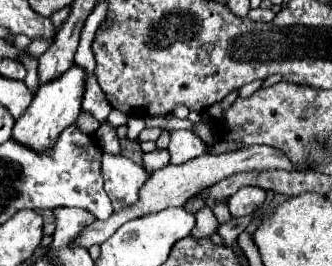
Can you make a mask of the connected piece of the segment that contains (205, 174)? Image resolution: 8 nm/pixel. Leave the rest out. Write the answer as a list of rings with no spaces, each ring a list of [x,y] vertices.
[[[246,146],[242,150],[218,154],[218,156],[204,154],[204,156],[192,158],[190,162],[178,164],[178,166],[168,164],[166,168],[160,168],[150,176],[146,186],[142,186],[142,190],[140,190],[140,200],[134,206],[128,206],[126,210],[112,214],[108,220],[92,222],[76,242],[78,242],[78,246],[86,246],[86,248],[90,248],[92,244],[102,244],[128,220],[134,220],[134,218],[140,218],[146,214],[154,214],[154,212],[160,212],[170,206],[184,206],[186,200],[198,196],[198,192],[212,186],[214,182],[220,182],[234,174],[254,172],[254,170],[298,170],[298,166],[294,166],[294,162],[290,162],[290,158],[286,158],[286,154],[282,154],[282,150],[274,150],[274,146]]]

